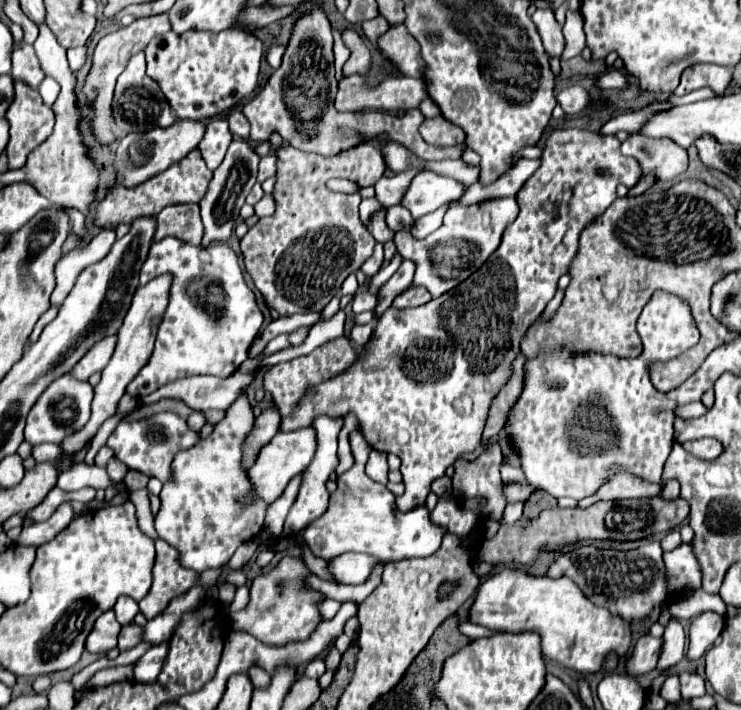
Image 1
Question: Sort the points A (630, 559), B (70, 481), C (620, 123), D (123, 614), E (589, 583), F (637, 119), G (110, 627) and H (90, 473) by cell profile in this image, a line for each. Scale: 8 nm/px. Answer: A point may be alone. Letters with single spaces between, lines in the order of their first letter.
A E
B H
C F
D
G

